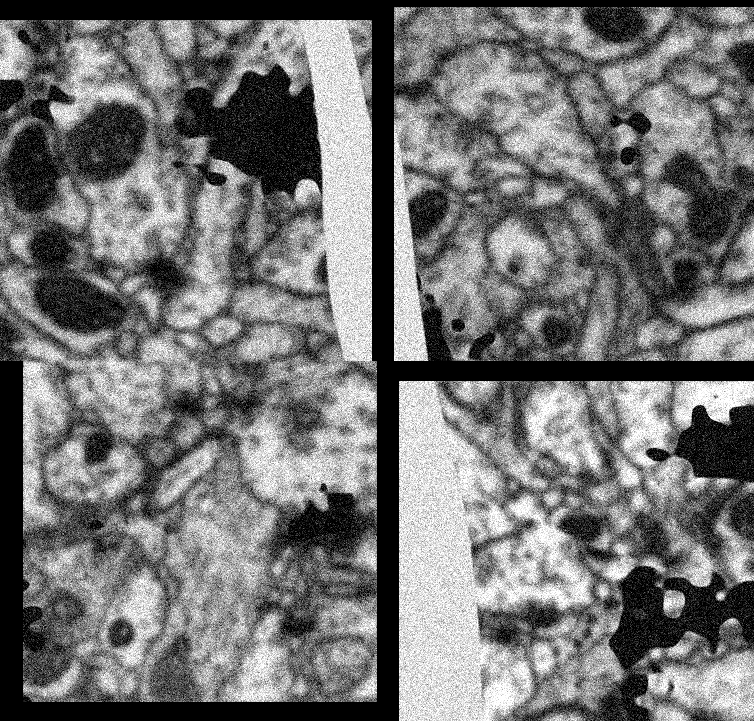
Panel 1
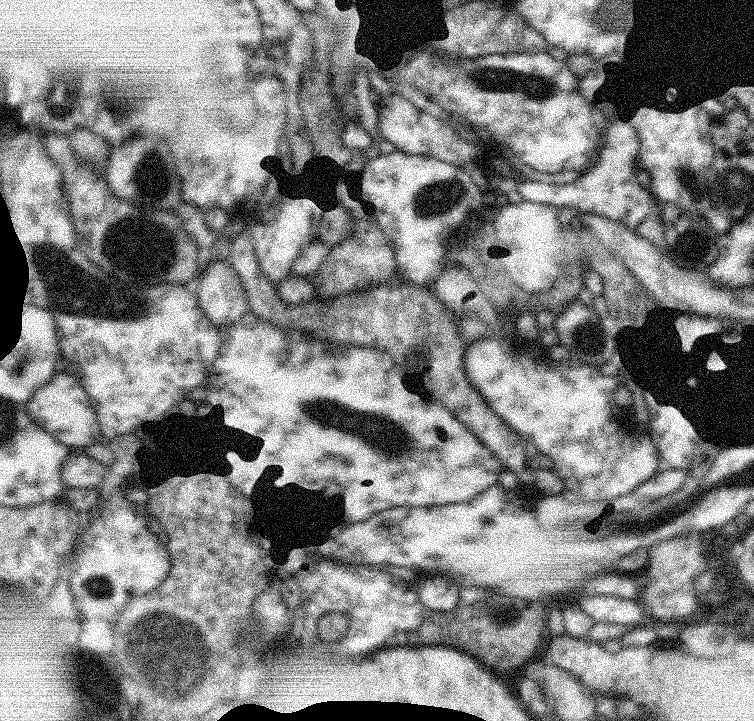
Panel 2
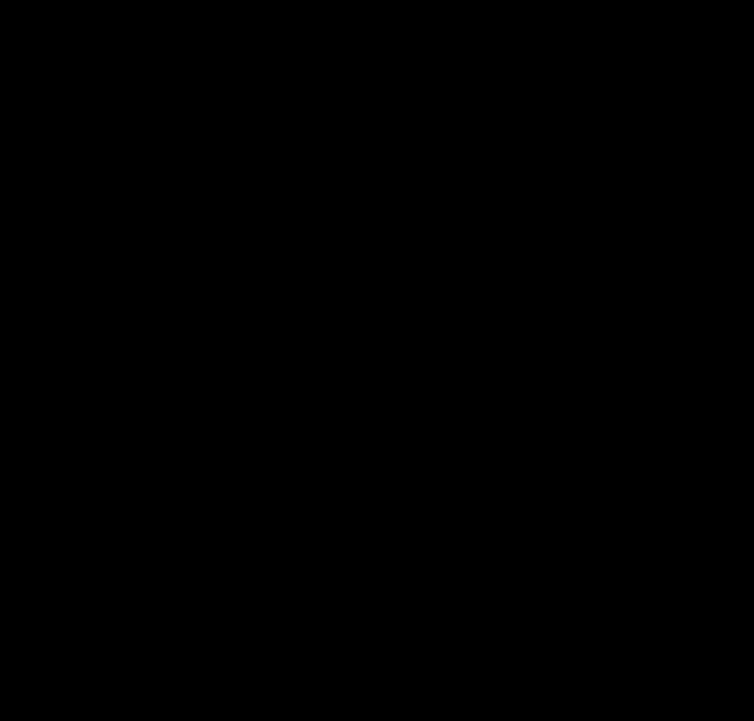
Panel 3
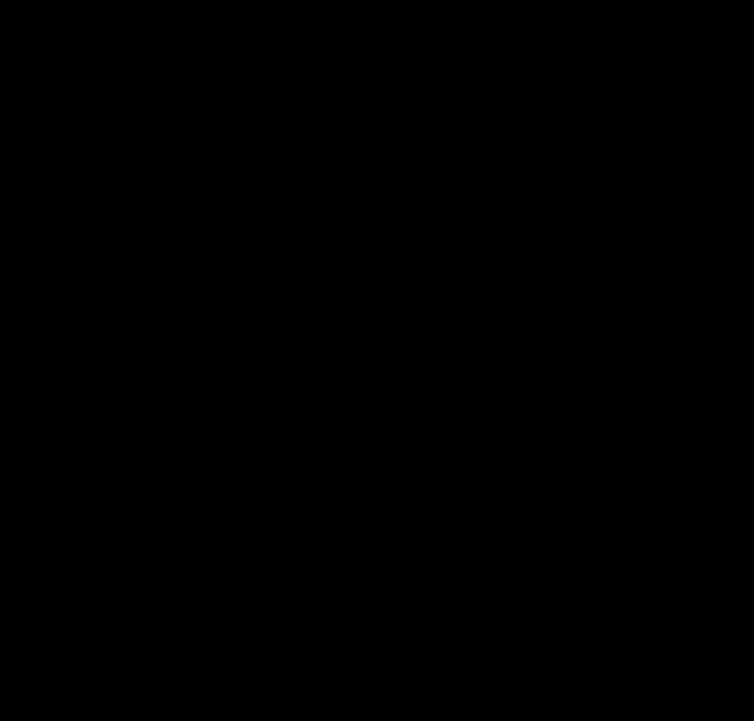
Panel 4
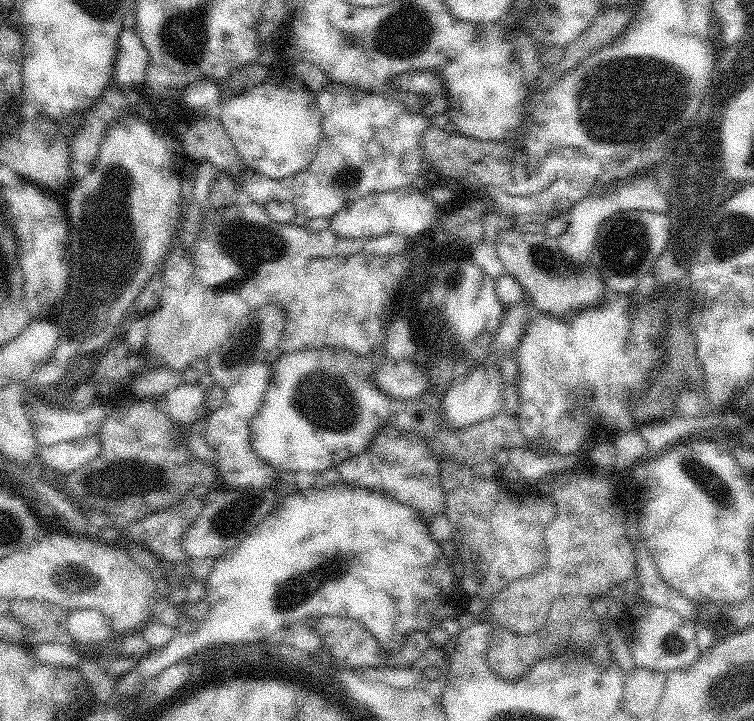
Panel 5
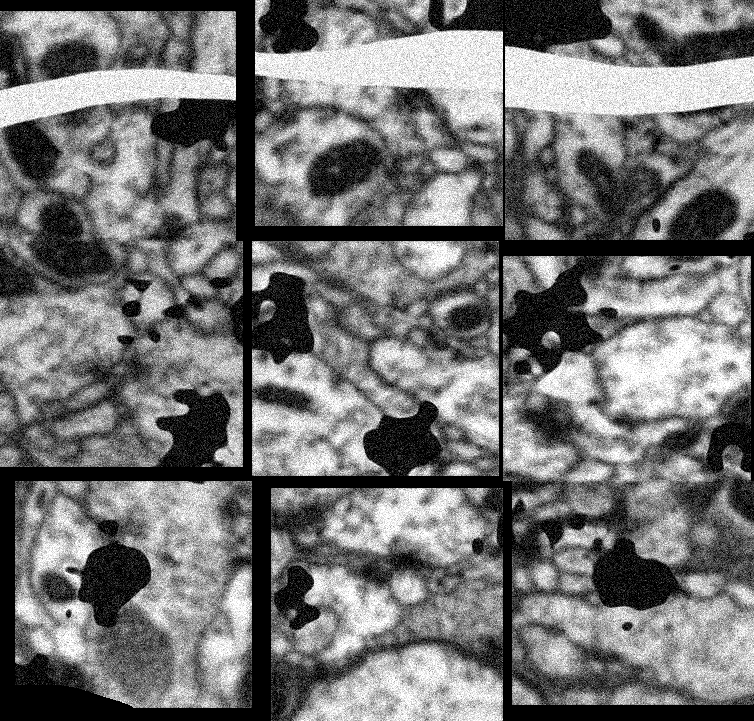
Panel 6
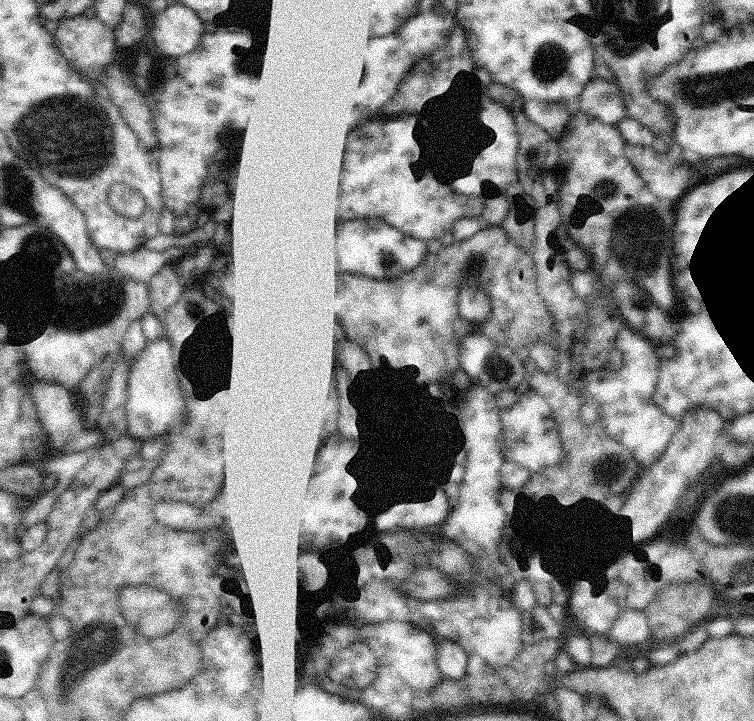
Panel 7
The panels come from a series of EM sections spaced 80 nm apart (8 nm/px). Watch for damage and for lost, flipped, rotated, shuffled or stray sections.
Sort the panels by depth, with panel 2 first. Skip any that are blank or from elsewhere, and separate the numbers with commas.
2, 6, 1, 7, 5

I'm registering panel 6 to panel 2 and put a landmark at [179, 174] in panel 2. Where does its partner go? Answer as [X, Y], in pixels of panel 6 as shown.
[89, 213]

